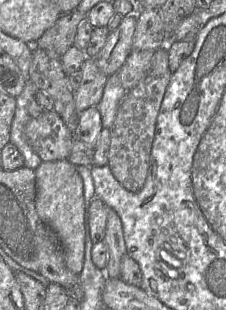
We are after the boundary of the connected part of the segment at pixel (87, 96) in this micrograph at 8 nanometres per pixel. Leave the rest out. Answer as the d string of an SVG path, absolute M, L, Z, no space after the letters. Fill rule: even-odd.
M92 58L85 59L80 70L80 75L80 85L73 93L77 113L98 105L102 99L103 90L108 78L97 67Z

